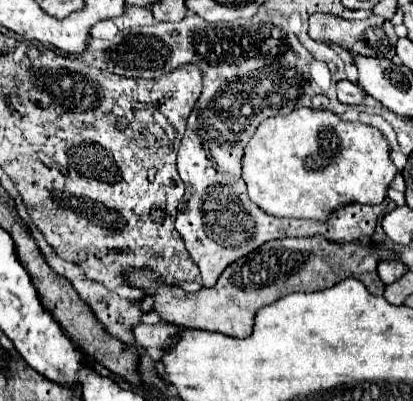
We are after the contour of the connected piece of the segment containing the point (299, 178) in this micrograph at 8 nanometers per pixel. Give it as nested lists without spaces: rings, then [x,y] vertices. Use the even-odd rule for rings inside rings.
[[[297,108],[291,114],[281,114],[263,120],[243,154],[243,180],[247,184],[247,196],[263,212],[271,216],[287,218],[313,218],[325,220],[329,212],[347,204],[381,204],[387,196],[387,188],[397,174],[395,164],[389,158],[389,146],[377,128],[361,122],[345,122],[329,110]]]

